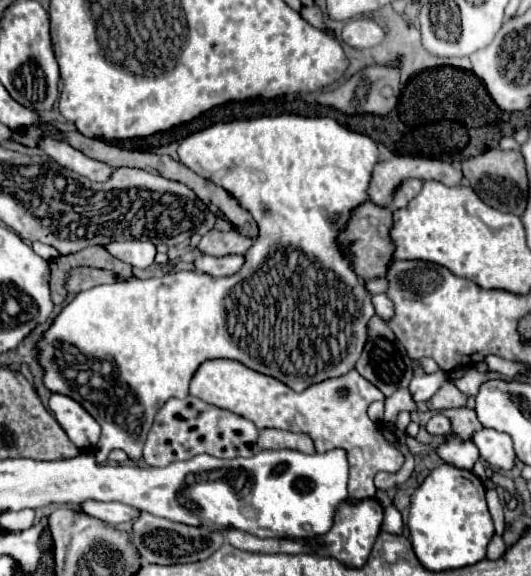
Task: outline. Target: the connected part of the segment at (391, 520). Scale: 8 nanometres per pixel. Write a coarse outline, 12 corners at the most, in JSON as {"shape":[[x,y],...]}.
{"shape":[[394,506],[384,512],[384,532],[400,534],[402,516]]}

